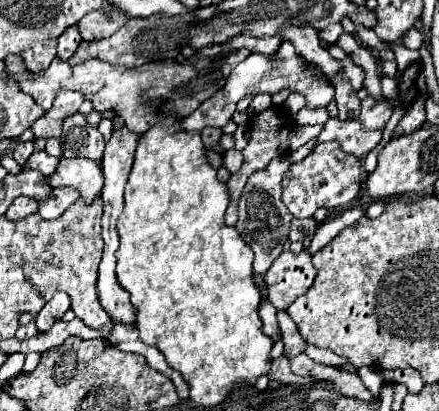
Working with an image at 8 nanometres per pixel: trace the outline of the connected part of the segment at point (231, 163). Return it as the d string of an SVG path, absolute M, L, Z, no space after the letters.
M228 150L224 154L224 166L230 170L230 172L238 172L243 164L243 154L238 150Z

